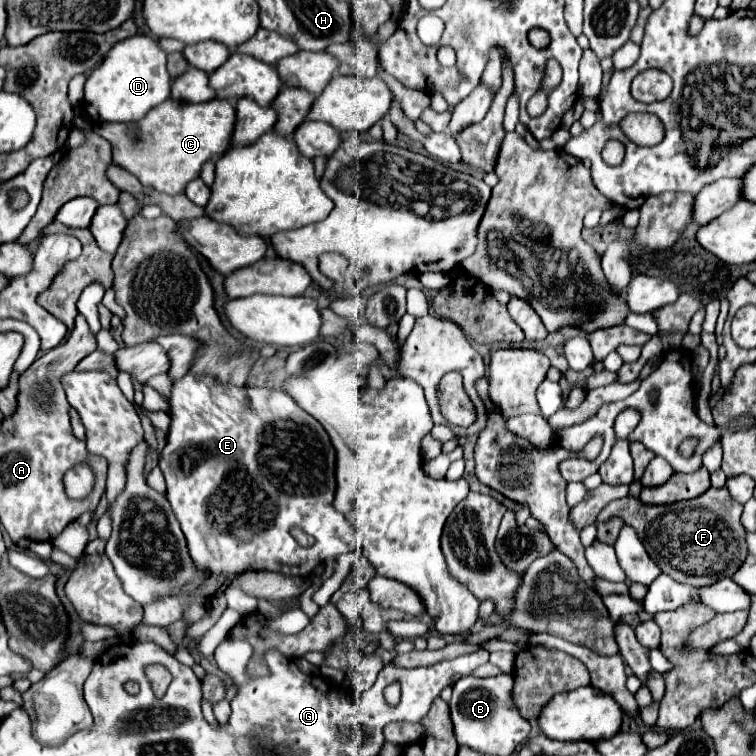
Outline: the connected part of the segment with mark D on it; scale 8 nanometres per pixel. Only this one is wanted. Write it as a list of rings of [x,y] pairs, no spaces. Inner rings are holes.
[[[131,36],[117,42],[105,60],[91,72],[85,82],[85,114],[97,122],[133,122],[141,120],[155,104],[169,98],[171,76],[167,74],[167,54],[155,38]]]

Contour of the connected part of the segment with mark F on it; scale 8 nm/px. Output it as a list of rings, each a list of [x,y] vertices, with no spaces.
[[[709,488],[693,500],[673,504],[643,504],[639,498],[625,496],[607,504],[603,512],[599,512],[597,522],[621,518],[623,524],[637,532],[647,554],[659,564],[659,568],[663,568],[665,574],[681,584],[707,586],[715,584],[715,580],[731,578],[747,556],[741,512],[743,506],[731,500],[727,488]]]

